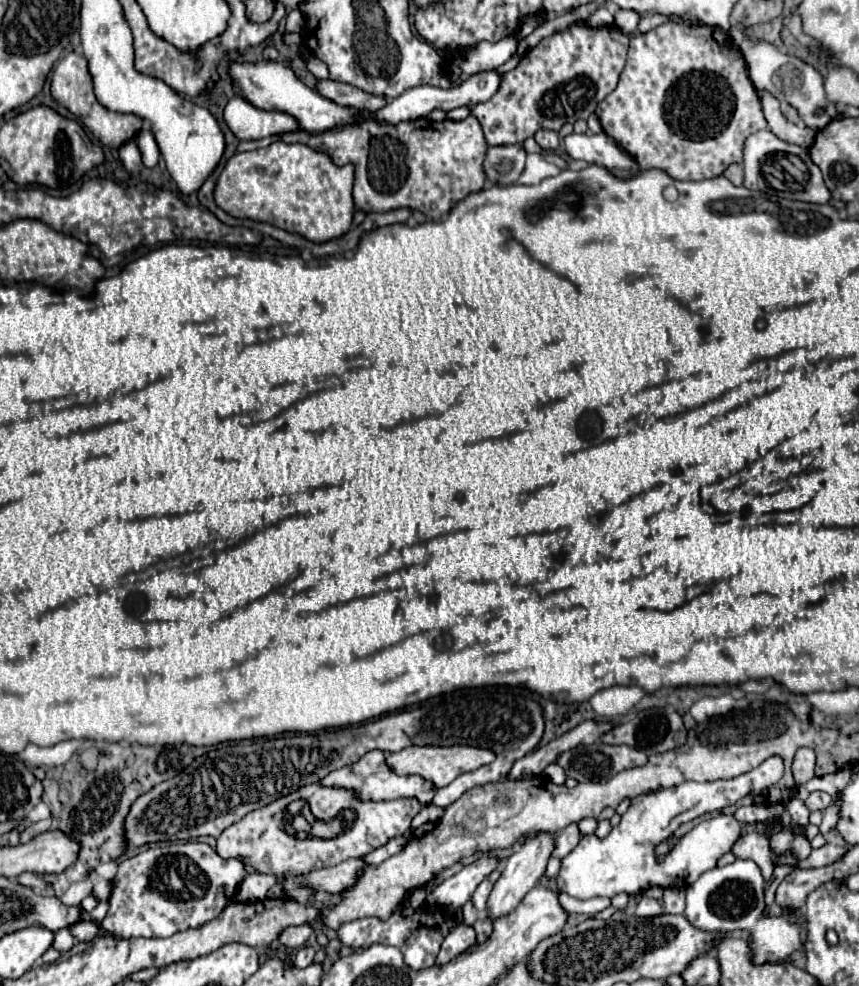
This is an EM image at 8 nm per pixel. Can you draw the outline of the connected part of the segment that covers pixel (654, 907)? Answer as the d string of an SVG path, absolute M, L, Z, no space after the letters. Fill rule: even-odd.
M643 897L641 903L637 905L637 911L635 911L637 917L657 917L661 913L663 913L661 905L655 899L649 899L649 897Z

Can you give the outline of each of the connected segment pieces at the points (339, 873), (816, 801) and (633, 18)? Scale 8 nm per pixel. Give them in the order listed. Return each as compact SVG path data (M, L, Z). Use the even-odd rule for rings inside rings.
M349 859L335 867L311 871L309 875L305 875L303 885L313 887L315 891L329 891L329 893L343 891L345 887L351 887L355 883L355 877L357 877L361 865L363 865L361 859Z
M815 791L815 793L811 793L811 795L807 797L805 803L807 803L807 807L809 807L811 811L815 811L815 809L825 809L825 807L829 807L831 801L833 801L833 797L831 797L829 793Z
M619 9L615 13L615 27L625 35L633 35L637 31L637 21L639 21L639 15L635 11Z

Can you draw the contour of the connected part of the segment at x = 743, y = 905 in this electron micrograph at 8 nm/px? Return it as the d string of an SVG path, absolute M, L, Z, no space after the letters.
M737 859L731 865L711 869L703 873L693 885L687 887L687 909L685 917L689 923L701 931L721 931L721 933L733 933L733 931L747 931L749 933L749 953L751 961L755 965L763 963L787 963L791 955L795 953L805 953L805 941L801 939L805 933L805 917L791 907L785 907L785 913L779 915L769 915L765 913L765 891L763 891L763 875L761 869L757 867L755 861L749 859Z

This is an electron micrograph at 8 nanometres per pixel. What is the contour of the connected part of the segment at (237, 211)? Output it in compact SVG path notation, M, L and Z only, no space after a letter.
M275 141L265 149L233 155L217 179L215 203L237 219L253 219L299 233L307 241L323 243L351 229L355 167L335 165L325 151L303 143Z

